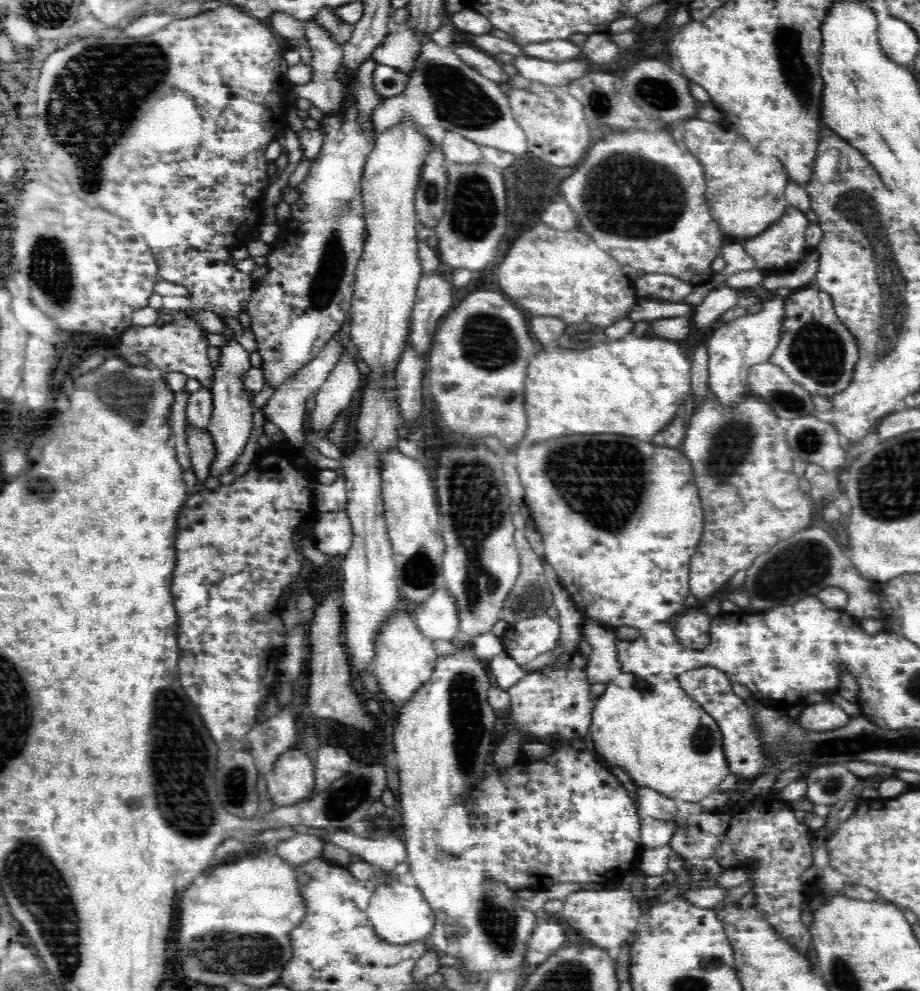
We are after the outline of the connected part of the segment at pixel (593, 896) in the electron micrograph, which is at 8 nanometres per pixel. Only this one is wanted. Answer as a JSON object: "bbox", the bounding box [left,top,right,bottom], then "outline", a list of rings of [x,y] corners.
{"bbox":[561,869,642,950],"outline":[[[635,869],[629,872],[617,889],[594,887],[592,889],[580,889],[571,892],[563,901],[561,910],[561,922],[565,927],[576,929],[577,934],[602,948],[616,948],[617,950],[626,944],[630,937],[637,931],[639,919],[642,917],[639,898],[630,893],[630,885],[635,879]]]}

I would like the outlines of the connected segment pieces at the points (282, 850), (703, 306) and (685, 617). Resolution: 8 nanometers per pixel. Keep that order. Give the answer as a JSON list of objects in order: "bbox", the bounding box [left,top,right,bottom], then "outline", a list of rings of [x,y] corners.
[{"bbox":[278,833,324,866],"outline":[[[298,833],[295,836],[278,841],[278,856],[287,860],[293,866],[303,864],[316,858],[323,856],[324,843],[319,839],[320,836]]]},{"bbox":[692,286,738,328],"outline":[[[722,286],[712,289],[708,296],[695,308],[692,321],[696,328],[706,328],[718,322],[724,314],[738,304],[738,293],[732,287]]]},{"bbox":[674,610,710,650],"outline":[[[692,610],[692,614],[682,614],[674,624],[676,638],[686,647],[702,650],[709,643],[710,620],[708,614]]]}]

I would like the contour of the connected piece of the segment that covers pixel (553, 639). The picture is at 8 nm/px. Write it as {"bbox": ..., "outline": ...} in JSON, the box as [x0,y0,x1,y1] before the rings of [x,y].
{"bbox":[500,613,560,666],"outline":[[[540,613],[510,625],[500,639],[508,656],[525,666],[540,654],[551,651],[557,645],[560,633],[560,623],[546,613]]]}

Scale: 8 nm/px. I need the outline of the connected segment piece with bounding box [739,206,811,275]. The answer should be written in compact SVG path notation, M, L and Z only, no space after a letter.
M789 206L781 218L768 230L764 230L759 236L752 236L751 239L739 240L739 242L746 249L746 253L754 258L756 267L760 270L769 270L769 274L772 275L781 275L796 265L809 251L804 232L810 223L805 212Z

